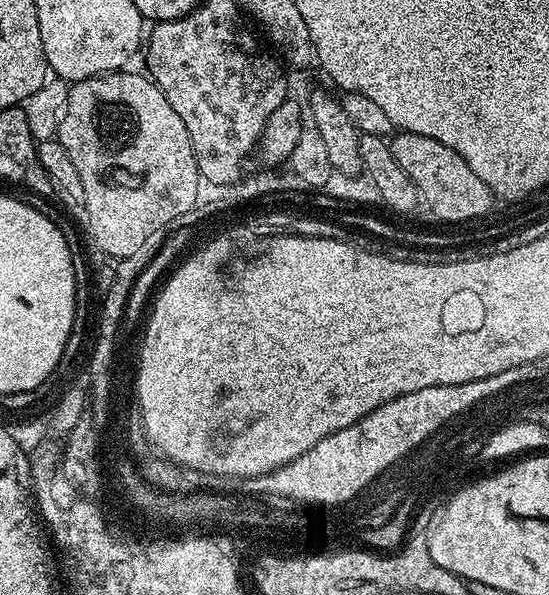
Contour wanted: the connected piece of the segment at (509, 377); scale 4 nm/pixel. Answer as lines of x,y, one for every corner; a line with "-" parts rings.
518,366
510,370
502,370
502,374
494,374
490,378
482,378
478,382
462,382
454,386
426,386
426,390
414,390
414,394
402,394
366,414
354,426
346,426
346,430
338,430
322,442
318,442
306,454
294,458
289,464
283,464
281,468
275,468
273,472
267,472
268,480
261,480
256,484
256,488
268,488
268,492
284,492
284,496
300,496
300,500
344,500
344,496
352,496
364,480
372,480
372,472
380,472
389,460
395,460
405,448
412,448
416,440
424,440
440,421
448,419
454,412
459,412
460,408
467,407
472,400
480,399
481,396
495,392
505,384
510,384
518,380

